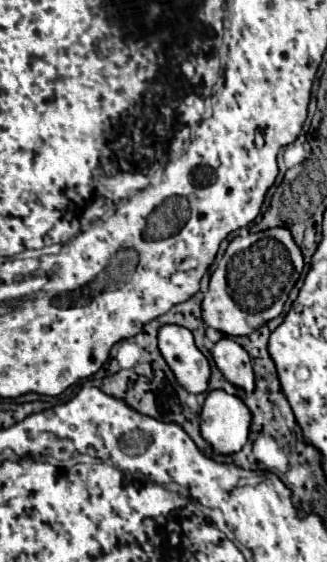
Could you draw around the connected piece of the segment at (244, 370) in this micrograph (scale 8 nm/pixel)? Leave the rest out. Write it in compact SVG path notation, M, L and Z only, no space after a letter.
M221 337L213 347L211 355L215 359L215 365L219 371L237 387L243 387L245 391L253 391L255 381L253 381L253 369L247 351L235 343L229 337Z

